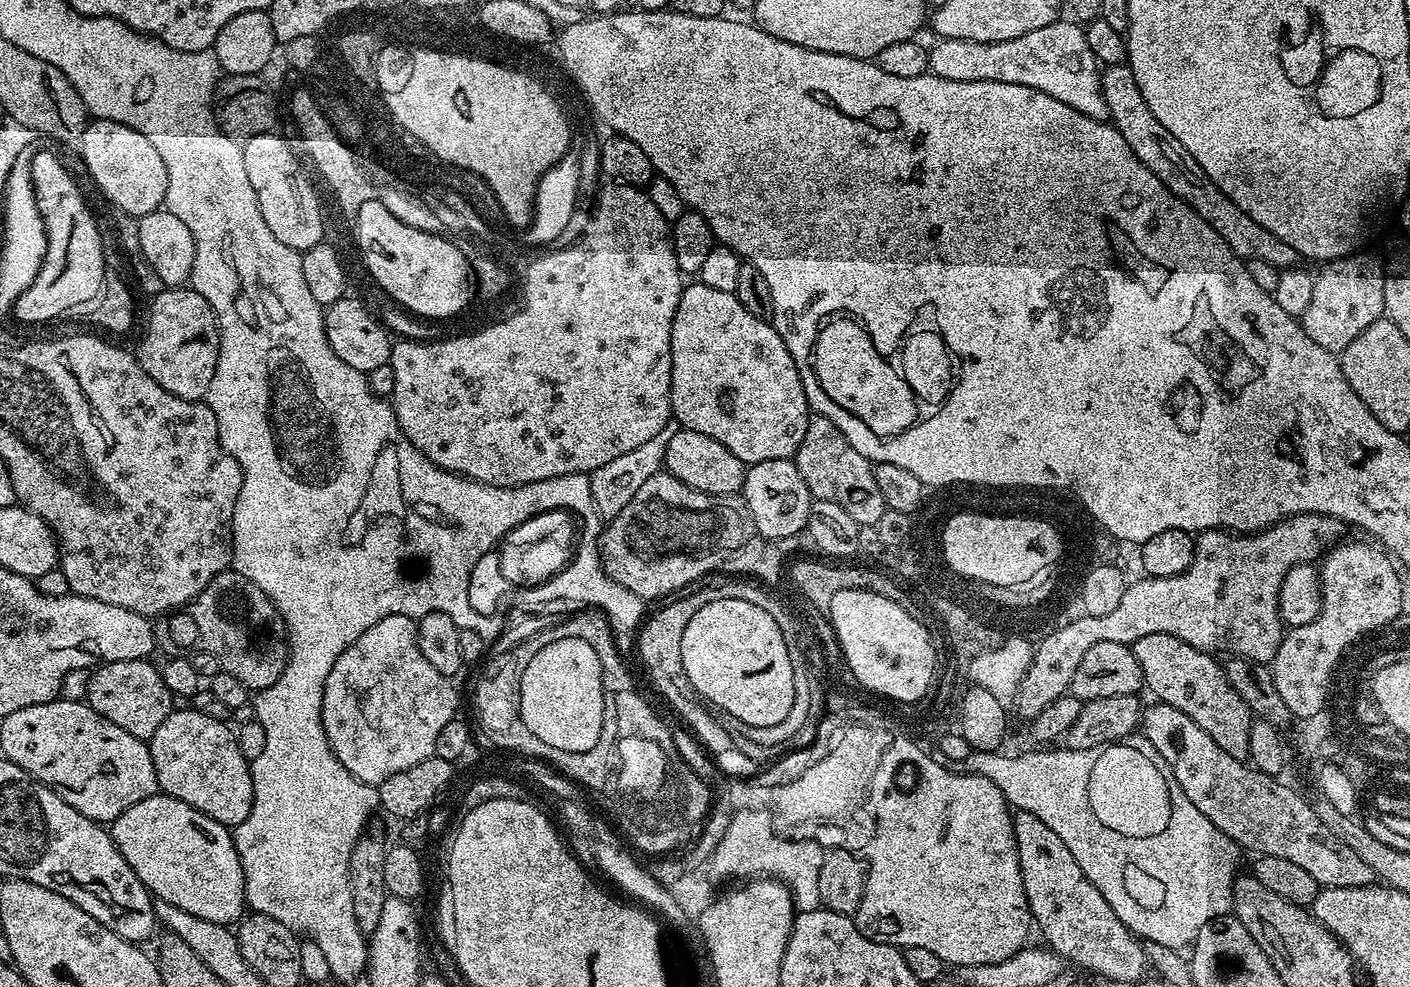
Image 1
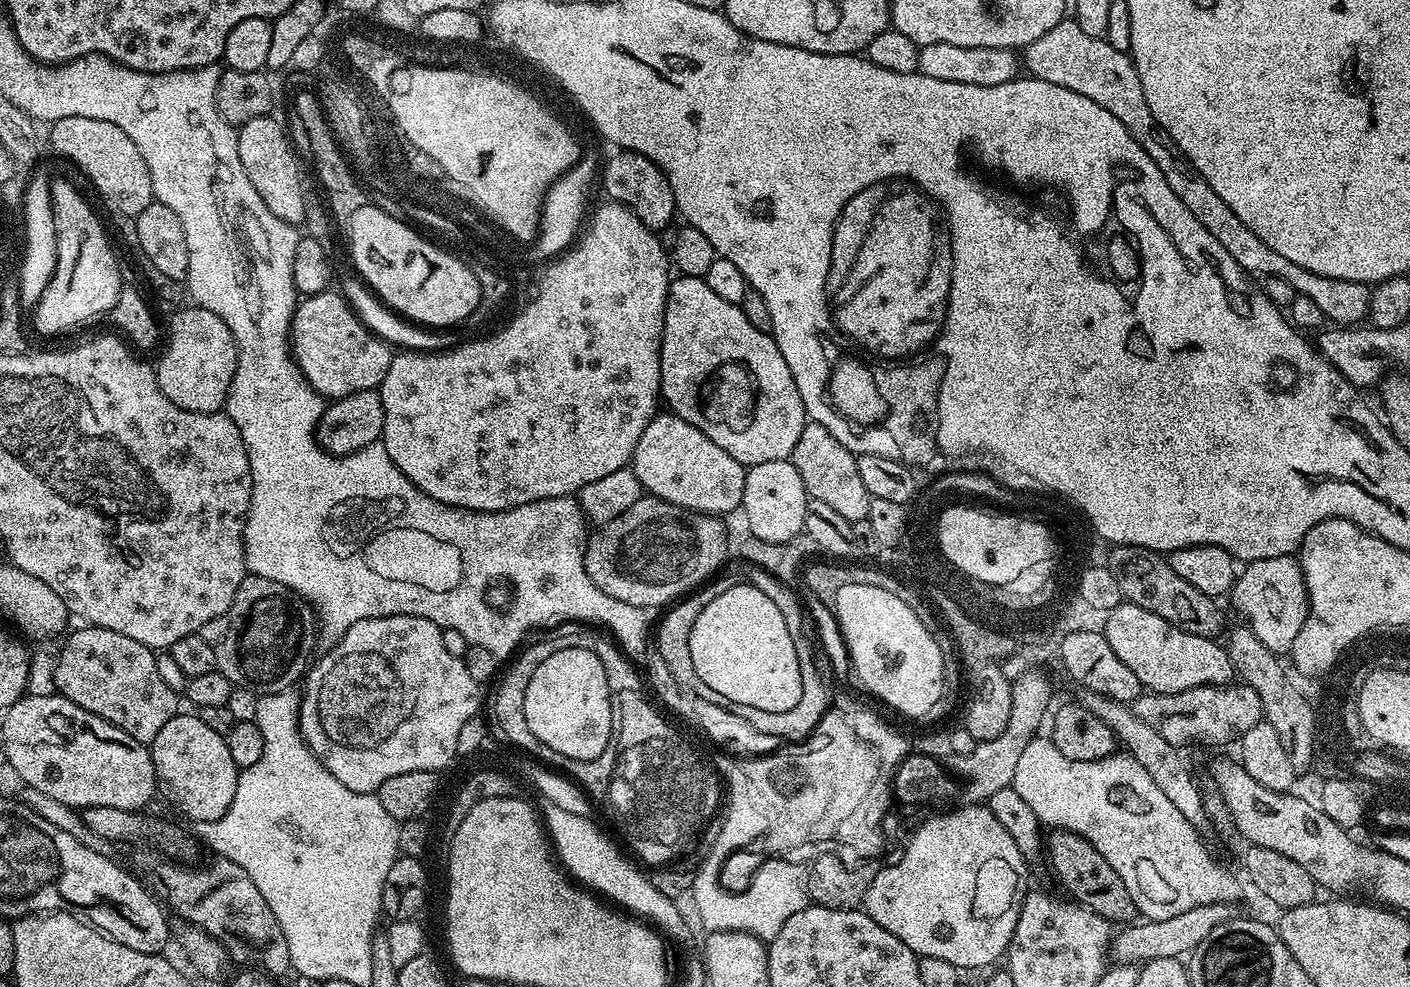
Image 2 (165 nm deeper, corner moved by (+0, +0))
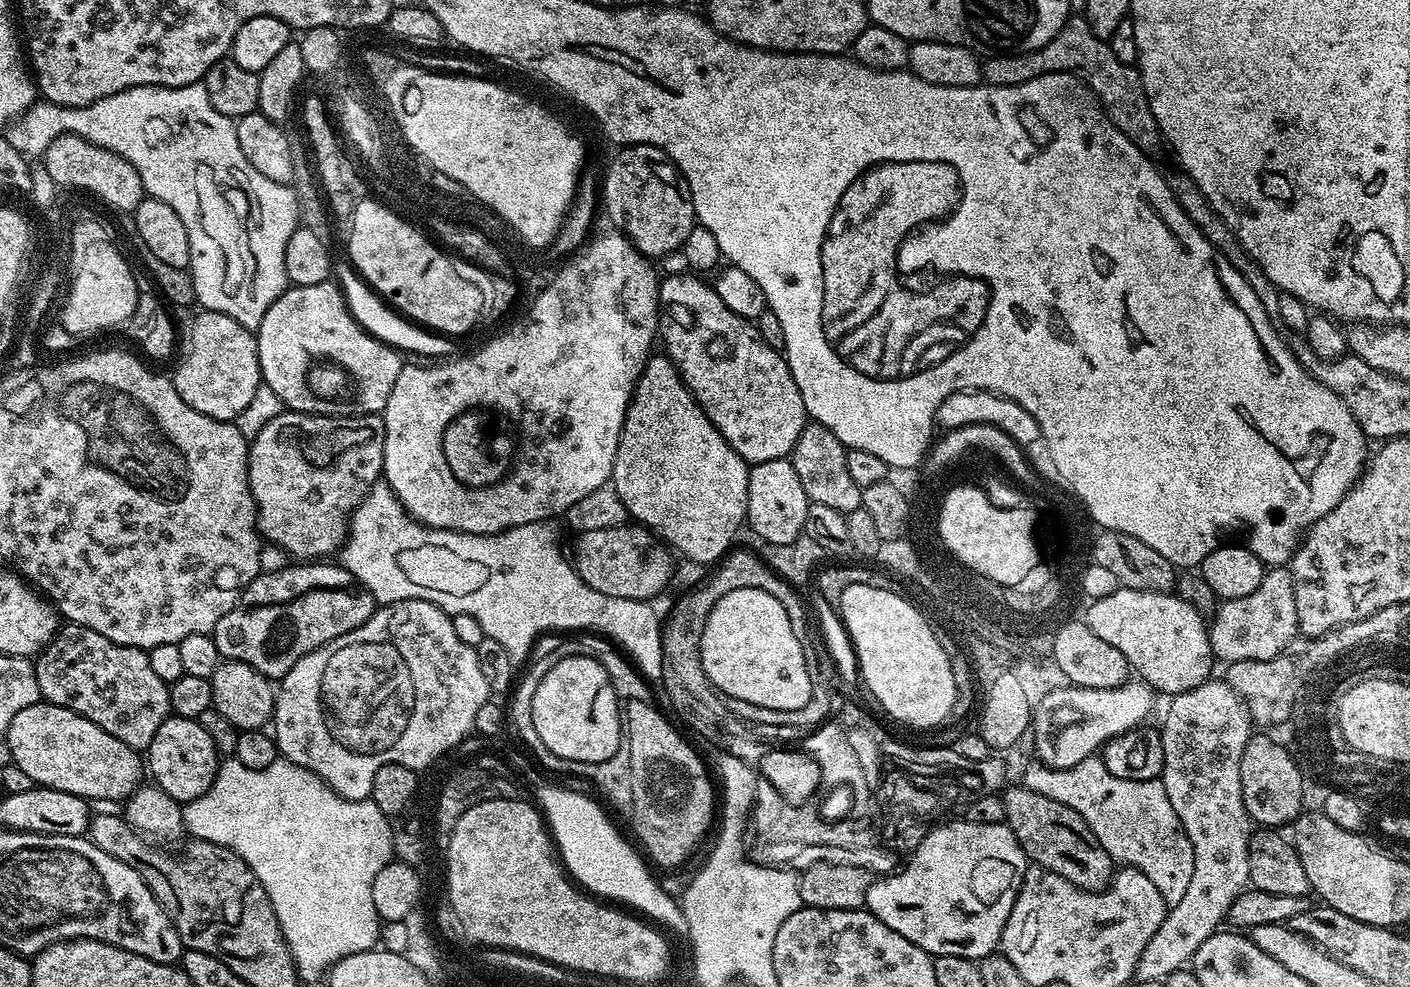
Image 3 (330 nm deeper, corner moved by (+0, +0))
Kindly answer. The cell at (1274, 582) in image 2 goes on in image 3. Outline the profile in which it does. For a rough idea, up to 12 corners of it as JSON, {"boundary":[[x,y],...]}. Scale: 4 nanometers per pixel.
{"boundary":[[1292,574],[1225,600],[1208,630],[1217,661],[1269,660],[1297,635]]}

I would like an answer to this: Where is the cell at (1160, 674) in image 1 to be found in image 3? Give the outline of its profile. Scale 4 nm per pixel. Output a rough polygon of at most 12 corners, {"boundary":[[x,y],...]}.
{"boundary":[[1117,587],[1082,619],[1165,697],[1213,675],[1176,594]]}

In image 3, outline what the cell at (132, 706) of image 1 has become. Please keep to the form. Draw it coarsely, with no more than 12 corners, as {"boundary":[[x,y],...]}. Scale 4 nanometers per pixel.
{"boundary":[[65,623],[34,663],[47,703],[147,750],[172,712],[147,651]]}

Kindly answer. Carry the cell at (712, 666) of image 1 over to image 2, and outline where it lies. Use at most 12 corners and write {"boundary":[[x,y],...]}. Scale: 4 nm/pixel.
{"boundary":[[751,582],[690,630],[696,675],[730,703],[788,711],[802,652]]}

